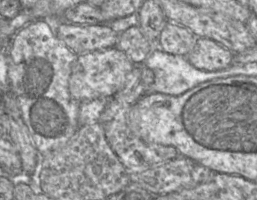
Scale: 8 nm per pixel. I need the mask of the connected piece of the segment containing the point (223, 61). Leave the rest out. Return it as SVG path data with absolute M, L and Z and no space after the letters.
M197 38L186 59L197 69L219 71L234 63L234 54L214 40Z

